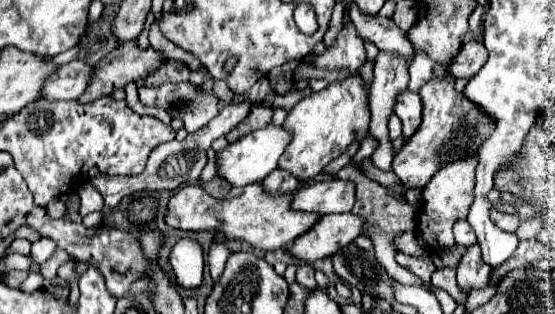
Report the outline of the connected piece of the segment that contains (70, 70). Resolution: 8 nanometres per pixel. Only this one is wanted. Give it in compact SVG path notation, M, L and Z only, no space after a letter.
M74 59L66 65L60 65L58 75L52 75L42 89L42 97L48 99L78 99L90 85L94 67Z

